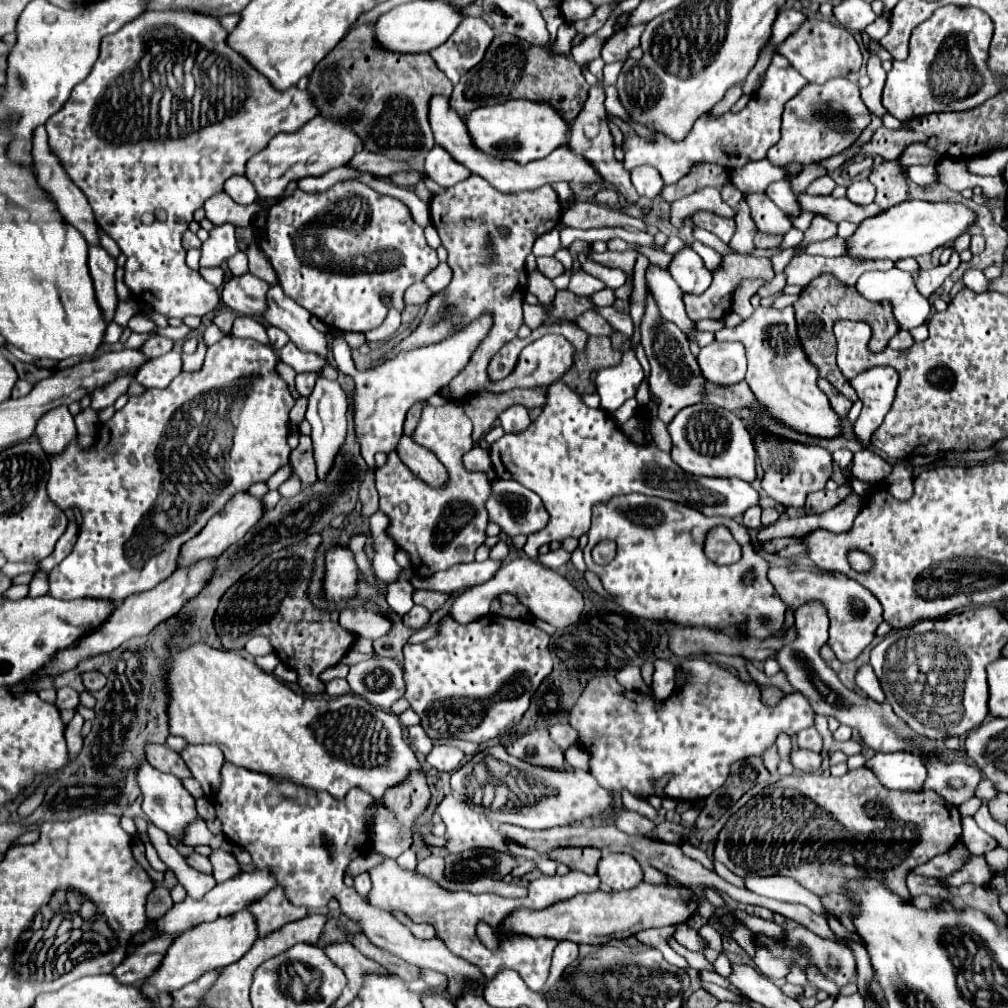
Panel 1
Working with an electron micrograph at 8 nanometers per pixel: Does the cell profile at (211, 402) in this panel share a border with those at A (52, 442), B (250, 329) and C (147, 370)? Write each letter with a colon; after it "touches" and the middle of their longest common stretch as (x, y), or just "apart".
A: touches (62, 450)
B: touches (251, 339)
C: touches (168, 385)

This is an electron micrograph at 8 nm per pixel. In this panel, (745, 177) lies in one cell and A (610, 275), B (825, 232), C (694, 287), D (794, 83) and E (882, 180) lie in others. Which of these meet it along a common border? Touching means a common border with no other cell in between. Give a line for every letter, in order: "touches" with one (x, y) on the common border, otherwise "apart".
A: apart
B: apart
C: apart
D: touches (748, 163)
E: apart

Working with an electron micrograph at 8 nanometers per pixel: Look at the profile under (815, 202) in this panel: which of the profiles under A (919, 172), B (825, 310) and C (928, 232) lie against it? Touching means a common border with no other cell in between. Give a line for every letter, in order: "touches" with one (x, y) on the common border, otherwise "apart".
A: apart
B: apart
C: touches (869, 216)

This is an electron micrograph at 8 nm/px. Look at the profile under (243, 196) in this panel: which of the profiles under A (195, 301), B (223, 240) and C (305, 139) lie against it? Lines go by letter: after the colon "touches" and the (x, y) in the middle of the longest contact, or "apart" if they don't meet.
A: touches (230, 177)
B: apart
C: touches (253, 186)

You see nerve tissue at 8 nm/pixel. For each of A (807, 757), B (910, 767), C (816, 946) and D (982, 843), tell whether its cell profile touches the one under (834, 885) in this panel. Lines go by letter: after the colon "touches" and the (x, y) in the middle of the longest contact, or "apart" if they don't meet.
A: touches (810, 771)
B: touches (887, 788)
C: apart
D: touches (961, 829)

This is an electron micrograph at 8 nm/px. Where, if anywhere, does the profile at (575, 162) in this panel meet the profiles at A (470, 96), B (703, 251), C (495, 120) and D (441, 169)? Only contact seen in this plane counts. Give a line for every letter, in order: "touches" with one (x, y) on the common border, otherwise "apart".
A: touches (454, 109)
B: apart
C: touches (505, 158)
D: touches (454, 157)

